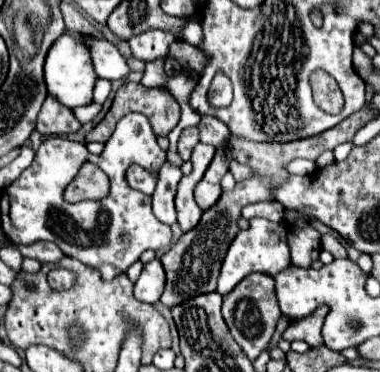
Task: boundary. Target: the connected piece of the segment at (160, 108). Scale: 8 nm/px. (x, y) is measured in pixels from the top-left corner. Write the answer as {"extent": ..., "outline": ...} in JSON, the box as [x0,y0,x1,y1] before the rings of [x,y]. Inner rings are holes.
{"extent":[86,81,180,143],"outline":[[[128,81],[128,83],[124,83],[124,85],[116,91],[114,101],[112,101],[112,107],[110,107],[110,111],[106,113],[106,117],[86,135],[86,143],[90,143],[90,141],[106,143],[108,137],[112,135],[116,123],[118,123],[126,113],[132,113],[132,111],[146,115],[146,117],[150,119],[152,127],[154,127],[154,133],[160,135],[160,137],[166,137],[166,135],[178,125],[178,121],[180,121],[180,105],[176,103],[174,97],[170,97],[170,95],[168,95],[166,91],[162,91],[162,89],[150,89],[150,87],[144,87],[142,83],[130,83],[130,81]]]}

